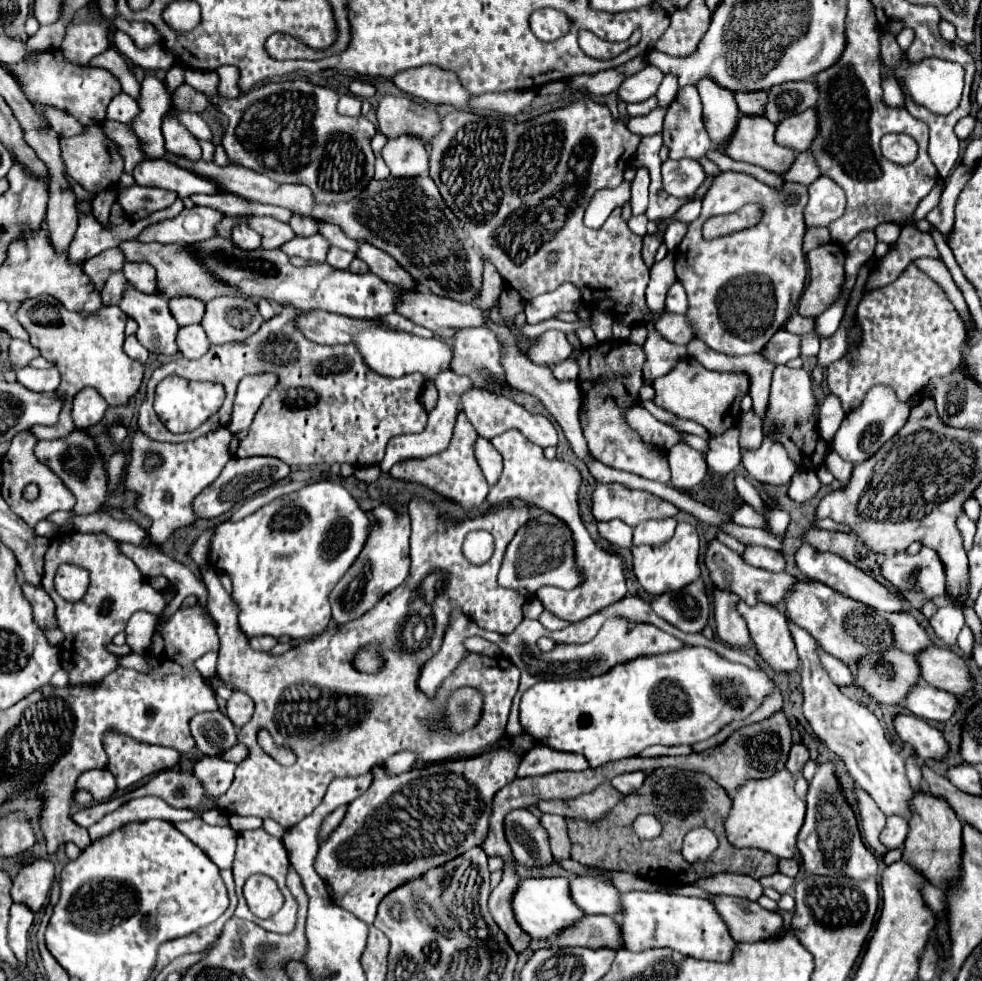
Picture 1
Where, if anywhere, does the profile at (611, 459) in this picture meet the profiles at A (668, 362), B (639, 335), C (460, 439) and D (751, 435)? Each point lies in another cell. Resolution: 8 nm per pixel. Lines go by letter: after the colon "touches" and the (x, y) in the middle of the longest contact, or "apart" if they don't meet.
A: touches (643, 363)
B: touches (632, 344)
C: apart
D: apart

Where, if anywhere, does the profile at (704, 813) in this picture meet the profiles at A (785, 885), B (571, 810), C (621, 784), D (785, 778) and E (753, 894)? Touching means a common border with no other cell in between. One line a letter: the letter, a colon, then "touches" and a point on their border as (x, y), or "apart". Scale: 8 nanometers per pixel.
A: touches (767, 875)
B: touches (598, 818)
C: touches (638, 786)
D: touches (723, 824)
E: touches (726, 872)

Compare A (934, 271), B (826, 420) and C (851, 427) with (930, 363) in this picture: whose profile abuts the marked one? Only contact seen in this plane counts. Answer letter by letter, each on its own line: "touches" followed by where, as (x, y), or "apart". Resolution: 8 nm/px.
A: touches (941, 288)
B: touches (839, 400)
C: touches (875, 387)

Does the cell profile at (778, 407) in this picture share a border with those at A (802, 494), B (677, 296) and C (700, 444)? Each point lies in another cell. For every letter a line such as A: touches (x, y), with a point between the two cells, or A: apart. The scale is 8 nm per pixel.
A: touches (806, 471)
B: apart
C: apart

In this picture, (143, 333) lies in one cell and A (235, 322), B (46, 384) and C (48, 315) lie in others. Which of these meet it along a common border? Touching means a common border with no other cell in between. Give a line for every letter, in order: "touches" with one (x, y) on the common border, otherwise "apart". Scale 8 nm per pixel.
A: apart
B: apart
C: touches (123, 311)

